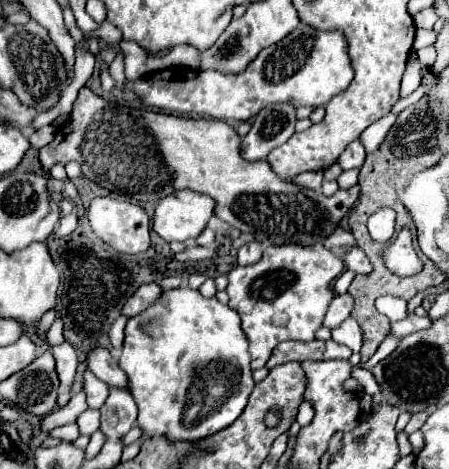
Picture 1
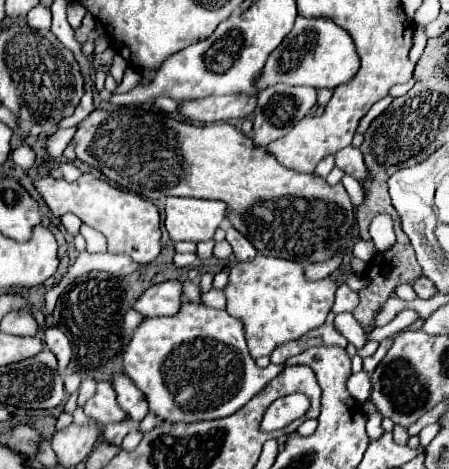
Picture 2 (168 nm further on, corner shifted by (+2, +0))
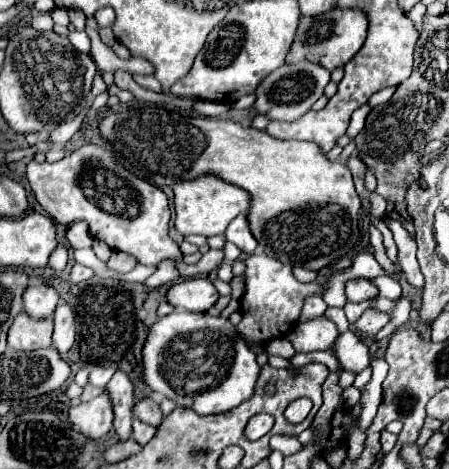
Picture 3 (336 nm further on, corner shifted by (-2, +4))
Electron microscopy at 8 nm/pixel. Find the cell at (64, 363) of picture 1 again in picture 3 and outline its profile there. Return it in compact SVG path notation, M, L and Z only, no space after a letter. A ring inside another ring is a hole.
M59 302L55 314L53 314L53 320L55 320L55 330L53 330L53 348L65 356L65 352L73 346L73 340L75 340L75 314L73 310L69 308L69 304L65 302Z

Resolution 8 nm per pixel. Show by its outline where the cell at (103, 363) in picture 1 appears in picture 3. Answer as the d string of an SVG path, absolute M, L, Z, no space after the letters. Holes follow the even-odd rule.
M143 398L135 404L135 416L149 426L159 426L163 420L163 412L161 412L159 404L153 402L151 398Z

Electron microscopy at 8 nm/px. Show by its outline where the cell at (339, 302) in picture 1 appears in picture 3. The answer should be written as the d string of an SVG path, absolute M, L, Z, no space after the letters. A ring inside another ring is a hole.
M355 278L355 280L347 282L345 294L347 294L347 300L351 300L351 302L363 302L363 300L375 298L379 294L379 290L377 290L377 286L371 280Z

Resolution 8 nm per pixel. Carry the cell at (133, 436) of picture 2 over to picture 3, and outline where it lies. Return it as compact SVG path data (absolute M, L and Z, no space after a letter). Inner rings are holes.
M133 418L133 440L139 442L141 446L145 446L153 436L155 436L157 428L151 428L147 426L145 422L141 422L139 418Z

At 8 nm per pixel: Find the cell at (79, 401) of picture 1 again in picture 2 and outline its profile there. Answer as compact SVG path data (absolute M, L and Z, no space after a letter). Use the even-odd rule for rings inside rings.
M85 380L81 386L79 386L79 398L77 398L77 404L83 406L87 402L87 398L91 398L91 394L95 392L95 386L97 382L95 380Z

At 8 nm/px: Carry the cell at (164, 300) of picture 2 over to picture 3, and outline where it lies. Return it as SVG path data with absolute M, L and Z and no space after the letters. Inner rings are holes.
M187 278L175 286L169 288L167 292L167 302L175 308L181 310L191 310L191 312L207 312L209 308L215 306L219 300L219 294L215 286L209 282L209 278Z

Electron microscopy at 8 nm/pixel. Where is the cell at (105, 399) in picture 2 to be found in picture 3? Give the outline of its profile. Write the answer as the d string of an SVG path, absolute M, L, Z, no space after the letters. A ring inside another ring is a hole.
M117 370L107 384L107 392L111 394L111 400L115 402L115 432L119 442L125 442L131 438L131 420L133 420L133 406L135 406L135 396L133 396L133 384L131 378L123 372Z

